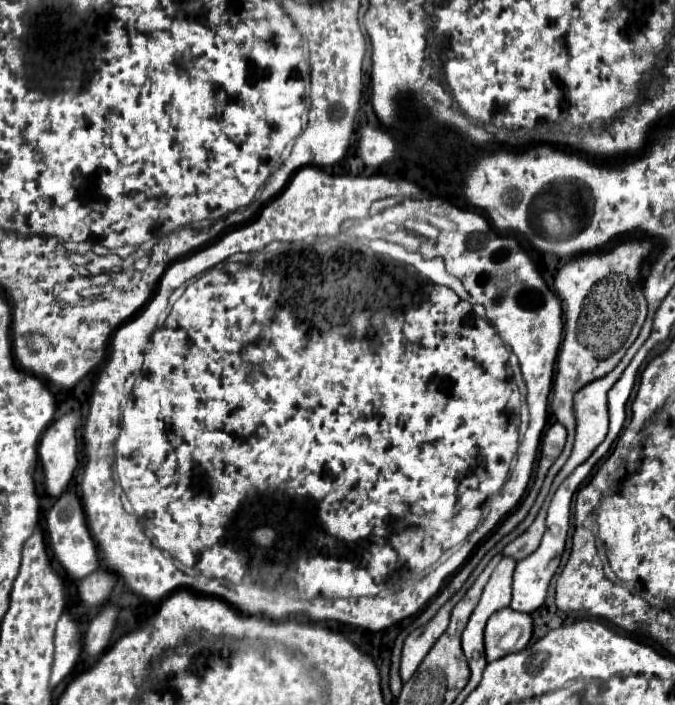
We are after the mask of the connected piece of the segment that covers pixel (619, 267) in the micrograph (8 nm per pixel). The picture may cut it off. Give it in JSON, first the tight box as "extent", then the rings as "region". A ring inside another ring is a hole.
{"extent":[546,240,652,482],"region":[[[634,240],[616,246],[608,254],[586,254],[566,262],[554,280],[554,288],[564,300],[566,308],[566,332],[558,356],[556,380],[552,392],[552,412],[556,420],[566,426],[568,440],[558,460],[552,464],[546,482],[552,482],[552,478],[564,466],[564,462],[572,452],[574,430],[576,430],[574,394],[586,384],[612,372],[642,330],[642,324],[646,320],[646,298],[642,294],[638,272],[642,260],[648,256],[650,250],[652,250],[650,242]],[[614,320],[616,320],[616,334],[614,334]]]}

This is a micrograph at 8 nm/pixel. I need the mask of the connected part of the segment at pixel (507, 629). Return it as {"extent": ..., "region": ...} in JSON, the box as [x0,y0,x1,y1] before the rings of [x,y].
{"extent":[484,608,532,662],"region":[[[504,608],[496,612],[484,630],[486,662],[494,662],[510,652],[520,652],[532,638],[532,618],[524,612]]]}

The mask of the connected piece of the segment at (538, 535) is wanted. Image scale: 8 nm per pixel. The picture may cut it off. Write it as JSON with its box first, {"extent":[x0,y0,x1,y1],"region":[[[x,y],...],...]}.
{"extent":[502,496,550,562],"region":[[[550,496],[546,498],[546,502],[544,502],[542,510],[538,512],[536,520],[532,522],[532,526],[530,526],[522,536],[518,536],[514,542],[510,542],[510,544],[502,550],[502,556],[510,556],[510,558],[514,558],[516,562],[520,562],[520,560],[524,560],[526,556],[530,556],[530,554],[538,548],[538,544],[540,544],[540,540],[542,540],[542,536],[544,536],[544,520],[546,520],[548,504],[550,504]]]}

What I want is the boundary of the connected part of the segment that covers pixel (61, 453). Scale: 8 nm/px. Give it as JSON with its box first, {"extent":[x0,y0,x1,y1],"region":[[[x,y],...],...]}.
{"extent":[40,414,78,498],"region":[[[66,414],[54,422],[40,440],[46,492],[54,498],[64,492],[76,468],[76,422],[78,418],[74,414]]]}

